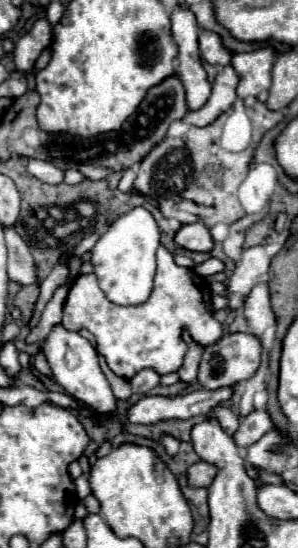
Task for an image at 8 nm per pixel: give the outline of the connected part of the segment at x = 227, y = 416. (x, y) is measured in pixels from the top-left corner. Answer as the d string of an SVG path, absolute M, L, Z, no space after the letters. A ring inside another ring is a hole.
M217 406L211 414L217 416L221 428L223 428L229 436L233 436L233 434L237 432L237 428L239 428L239 418L237 418L229 408L221 408L221 406Z

